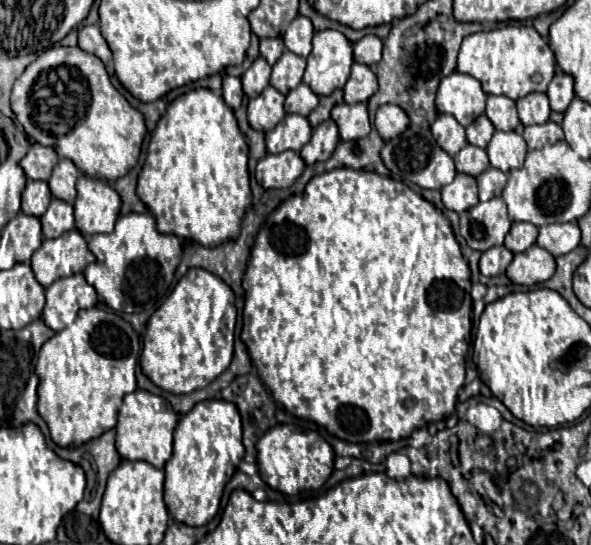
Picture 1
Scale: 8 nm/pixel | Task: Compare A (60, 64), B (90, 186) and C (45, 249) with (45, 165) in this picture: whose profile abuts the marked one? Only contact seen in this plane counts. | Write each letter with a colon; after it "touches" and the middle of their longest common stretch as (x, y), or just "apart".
A: touches (47, 146)
B: apart
C: apart

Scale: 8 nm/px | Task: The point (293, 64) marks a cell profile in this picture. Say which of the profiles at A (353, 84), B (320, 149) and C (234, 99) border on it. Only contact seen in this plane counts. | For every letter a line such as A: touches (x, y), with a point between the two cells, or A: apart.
A: apart
B: apart
C: apart

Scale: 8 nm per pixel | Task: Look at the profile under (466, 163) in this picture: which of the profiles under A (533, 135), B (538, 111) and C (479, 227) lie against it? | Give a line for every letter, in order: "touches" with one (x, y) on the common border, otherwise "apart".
A: apart
B: apart
C: apart

